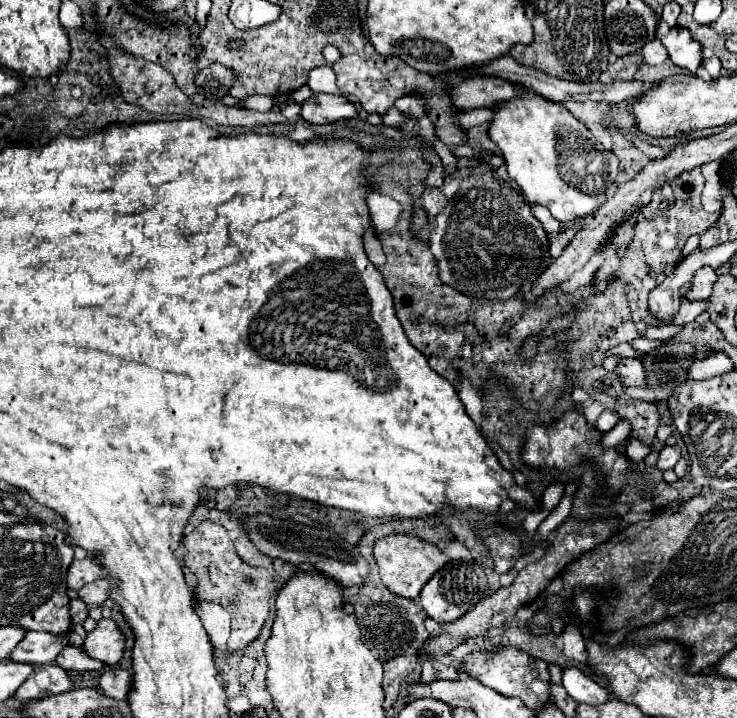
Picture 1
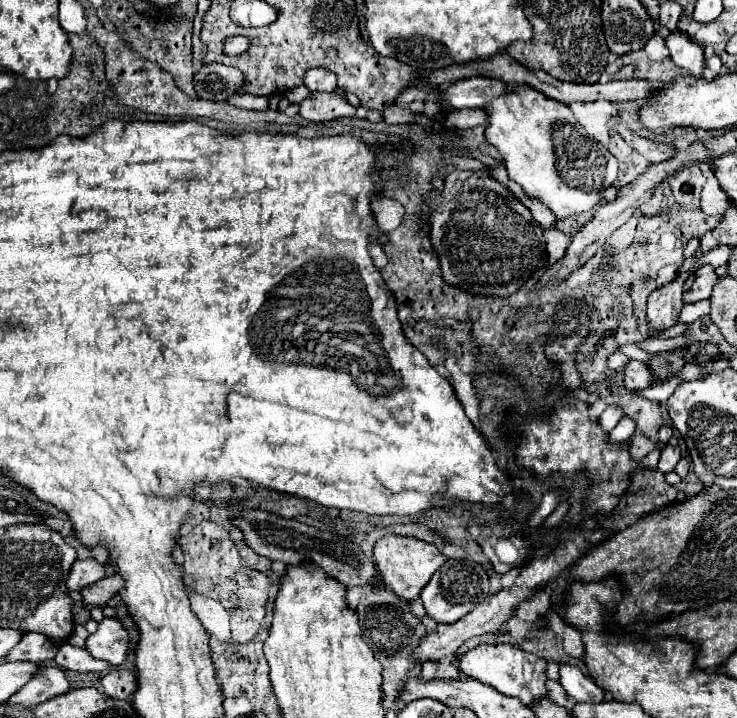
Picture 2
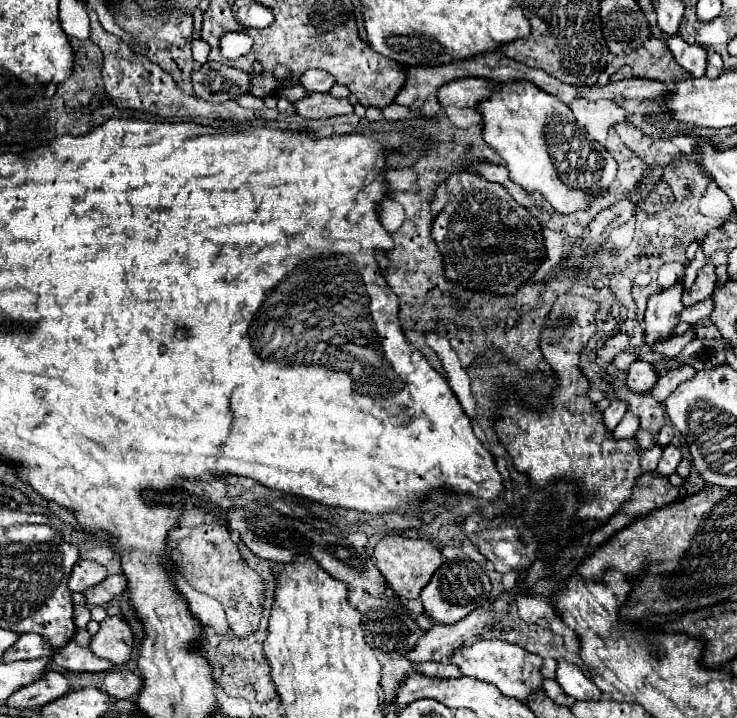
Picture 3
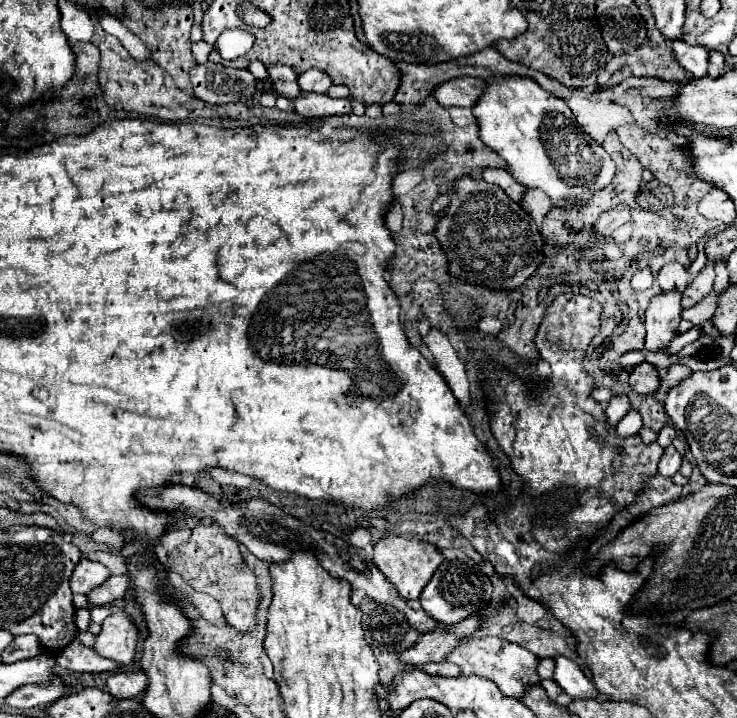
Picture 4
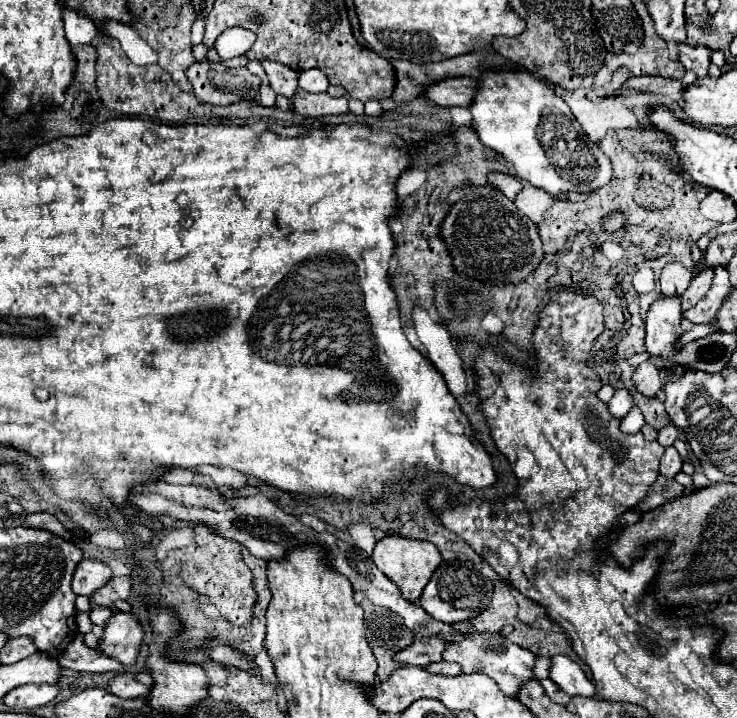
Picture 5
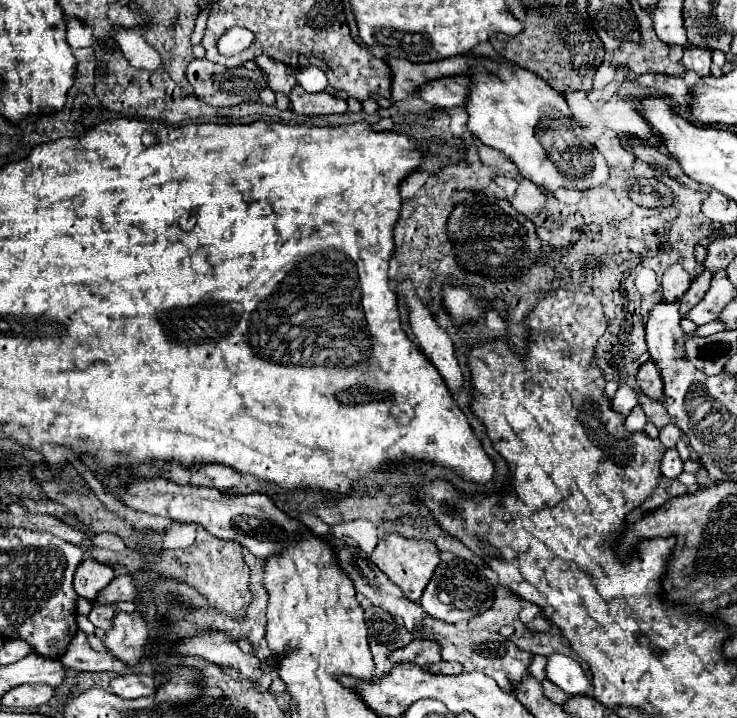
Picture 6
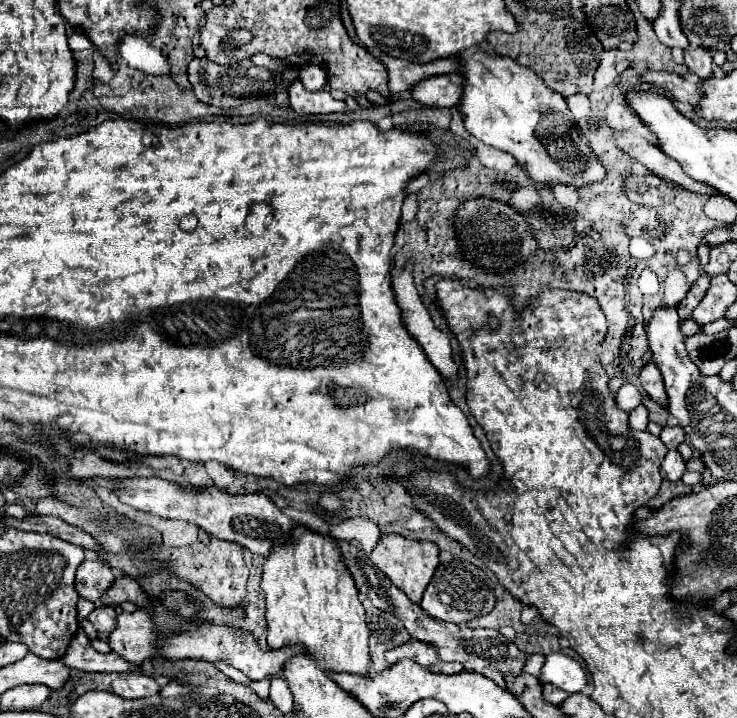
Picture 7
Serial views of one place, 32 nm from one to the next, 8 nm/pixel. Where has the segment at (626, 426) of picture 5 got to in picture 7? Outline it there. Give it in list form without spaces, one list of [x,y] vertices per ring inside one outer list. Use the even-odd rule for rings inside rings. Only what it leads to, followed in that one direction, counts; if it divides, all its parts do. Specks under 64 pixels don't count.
[[[638,406],[636,410],[632,410],[632,414],[630,414],[630,426],[634,430],[646,430],[648,422],[650,422],[648,420],[648,410],[644,406]]]

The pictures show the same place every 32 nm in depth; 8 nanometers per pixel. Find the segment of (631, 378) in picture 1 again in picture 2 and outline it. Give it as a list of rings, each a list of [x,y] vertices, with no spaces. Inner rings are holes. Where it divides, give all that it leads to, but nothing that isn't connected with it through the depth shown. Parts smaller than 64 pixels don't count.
[[[630,360],[630,364],[624,370],[624,382],[628,390],[646,390],[652,386],[652,372],[648,372],[648,364]]]

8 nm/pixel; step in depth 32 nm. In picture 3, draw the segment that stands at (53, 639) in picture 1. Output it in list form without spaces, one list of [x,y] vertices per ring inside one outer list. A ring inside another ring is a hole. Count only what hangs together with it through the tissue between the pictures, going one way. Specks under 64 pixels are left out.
[[[20,634],[16,644],[8,648],[8,654],[2,656],[4,662],[16,660],[36,660],[42,656],[52,656],[54,650],[38,634]]]

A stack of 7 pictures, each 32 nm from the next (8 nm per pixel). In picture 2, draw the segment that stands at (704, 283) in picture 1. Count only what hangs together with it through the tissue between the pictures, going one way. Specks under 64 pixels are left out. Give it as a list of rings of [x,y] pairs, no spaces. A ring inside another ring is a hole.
[[[704,264],[702,268],[696,270],[696,278],[694,278],[692,288],[684,292],[684,302],[694,304],[694,302],[700,302],[700,300],[710,298],[712,288],[714,288],[716,282],[718,282],[718,276],[716,276],[714,268],[708,266],[708,264]]]

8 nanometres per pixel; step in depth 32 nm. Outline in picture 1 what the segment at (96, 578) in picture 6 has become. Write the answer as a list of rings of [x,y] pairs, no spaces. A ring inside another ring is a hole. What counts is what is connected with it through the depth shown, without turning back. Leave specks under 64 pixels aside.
[[[86,558],[86,560],[74,560],[70,570],[68,570],[68,588],[72,590],[80,590],[84,584],[90,584],[98,578],[104,576],[102,566],[94,560],[94,558]]]

